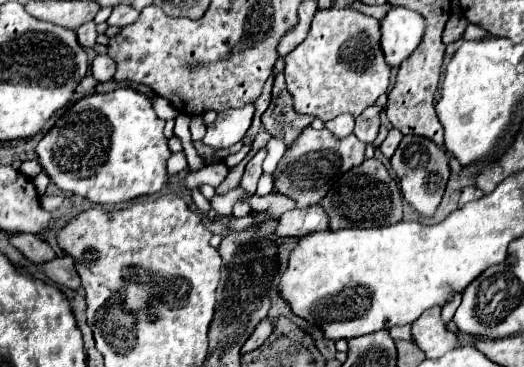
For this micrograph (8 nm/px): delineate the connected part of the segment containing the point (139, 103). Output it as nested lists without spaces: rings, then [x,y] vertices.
[[[118,87],[112,93],[92,93],[74,103],[38,143],[36,153],[56,187],[92,203],[122,203],[160,191],[168,181],[166,161],[172,155],[164,137],[164,121],[154,113],[152,101],[130,87]]]

